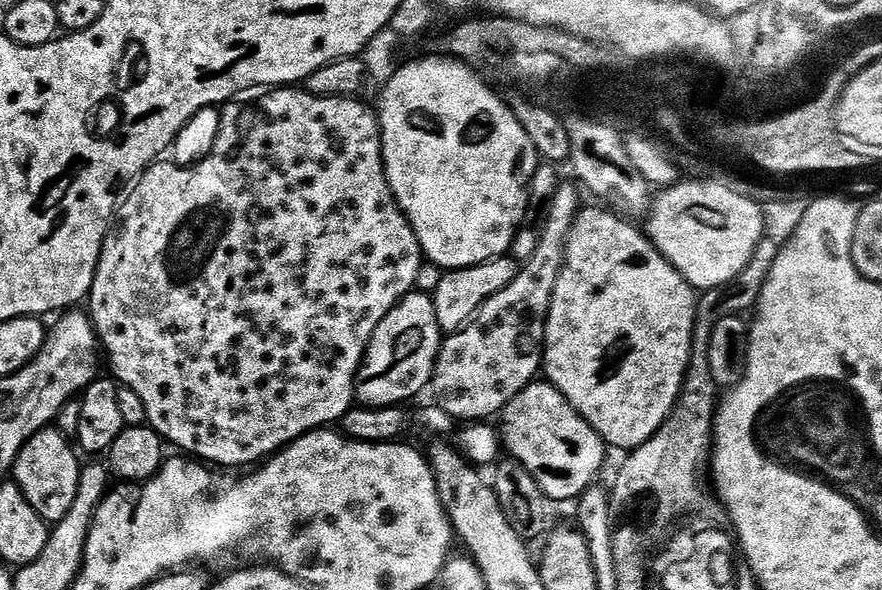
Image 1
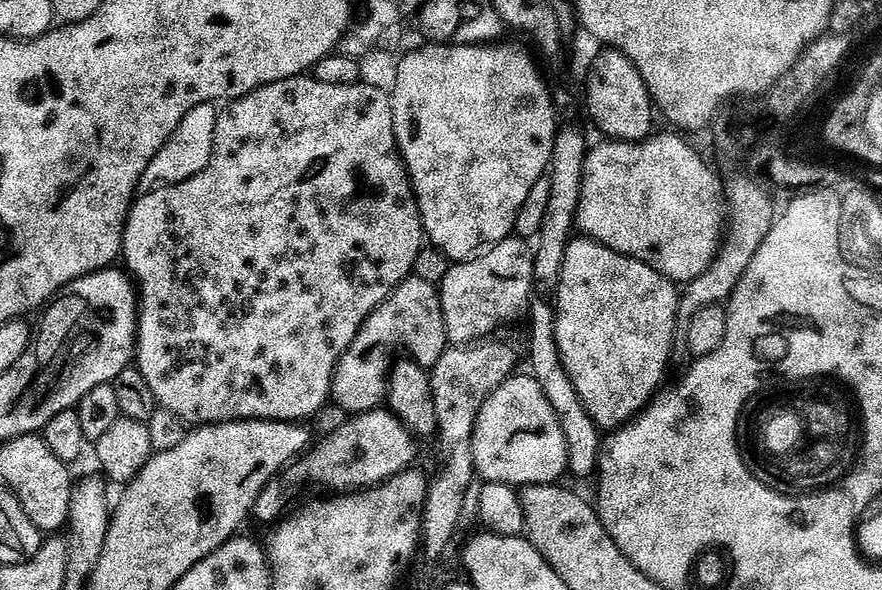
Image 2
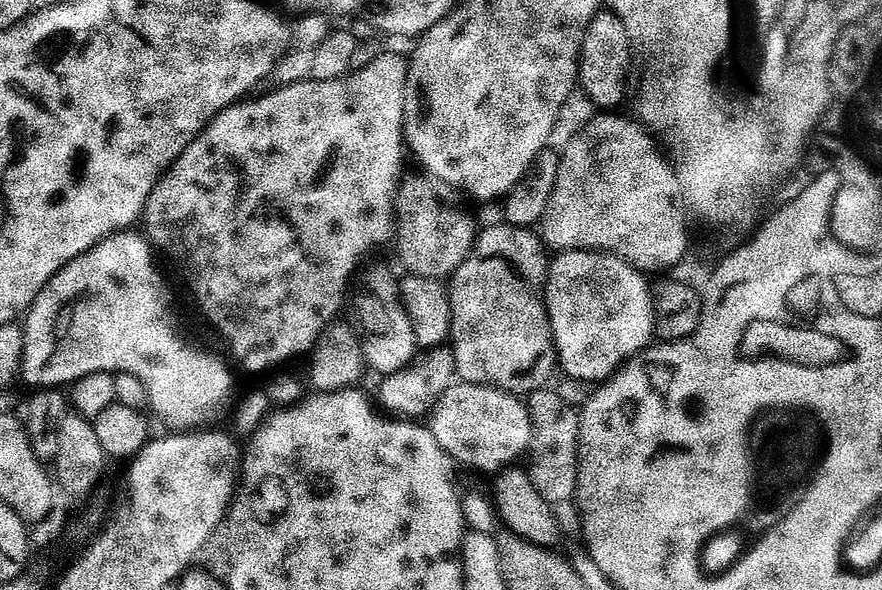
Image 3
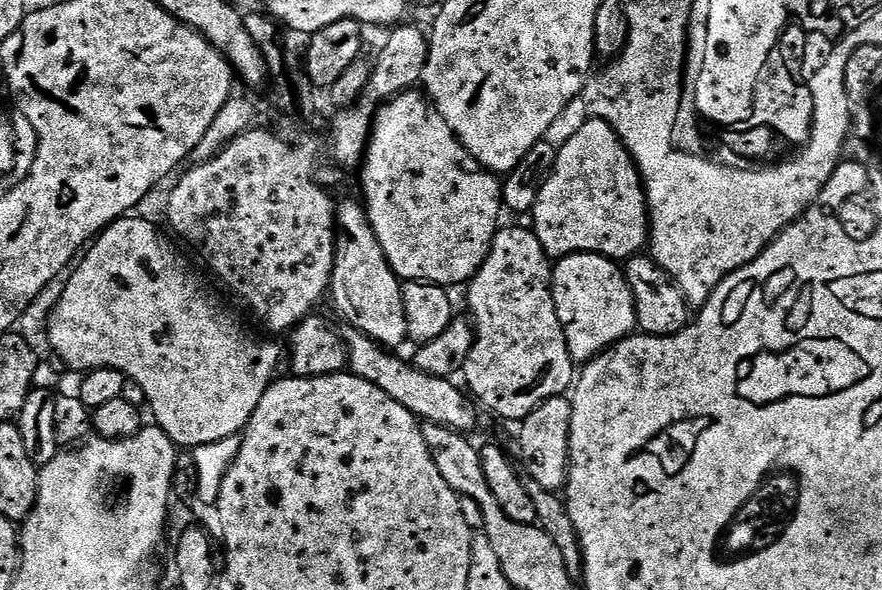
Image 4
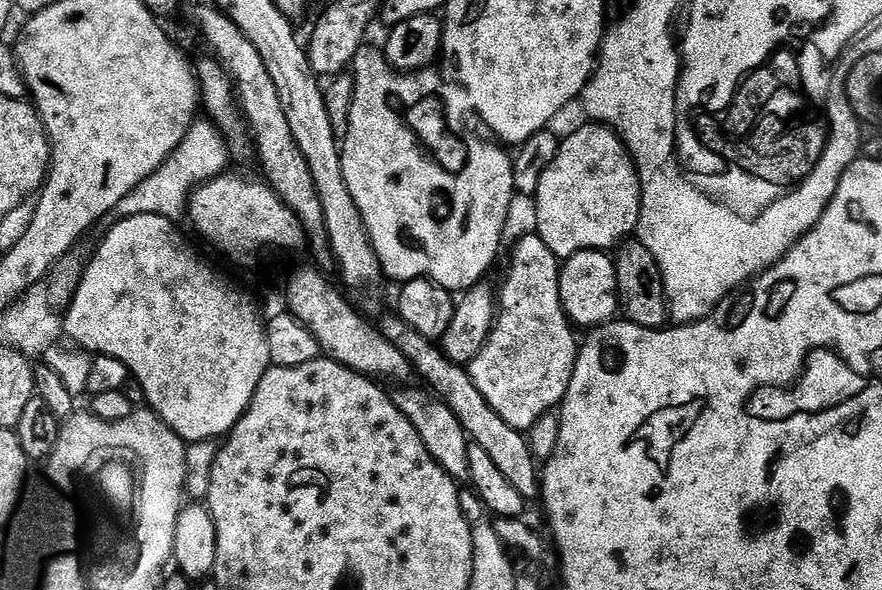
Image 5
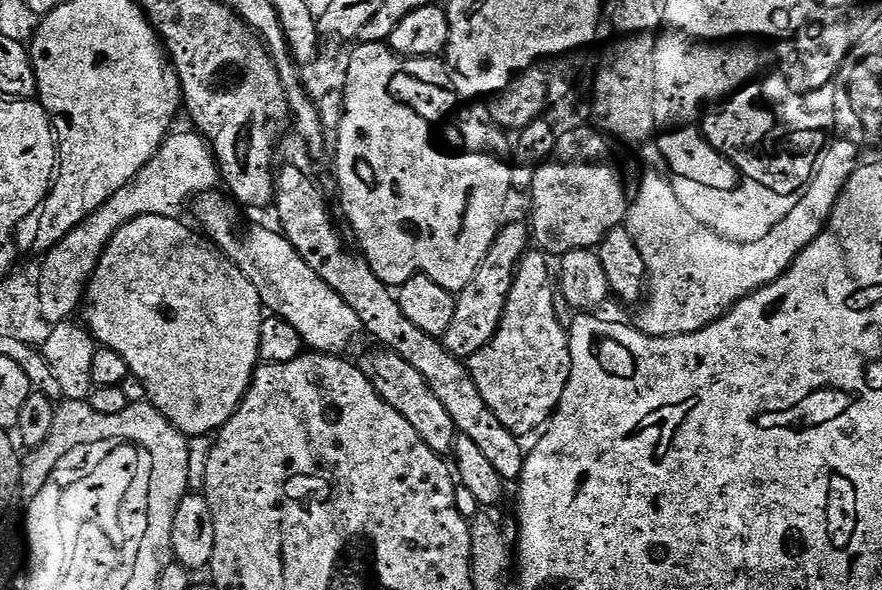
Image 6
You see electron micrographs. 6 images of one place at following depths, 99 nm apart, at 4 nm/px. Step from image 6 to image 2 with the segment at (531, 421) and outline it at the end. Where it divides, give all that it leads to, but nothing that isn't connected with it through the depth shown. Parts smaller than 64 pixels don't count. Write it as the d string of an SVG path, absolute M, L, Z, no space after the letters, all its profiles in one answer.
M509 238L491 245L483 254L471 260L456 262L438 280L440 305L449 345L467 346L487 337L499 324L525 311L534 292L532 275L536 257L524 240Z

